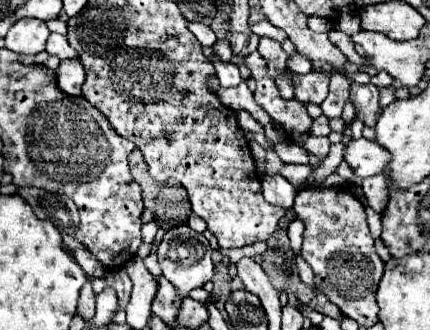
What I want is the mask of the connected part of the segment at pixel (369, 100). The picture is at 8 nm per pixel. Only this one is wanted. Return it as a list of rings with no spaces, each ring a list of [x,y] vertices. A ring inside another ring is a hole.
[[[352,85],[350,91],[350,99],[354,101],[354,107],[358,111],[358,117],[364,121],[364,125],[368,127],[376,127],[376,121],[382,113],[380,105],[378,105],[378,89],[374,85]]]

